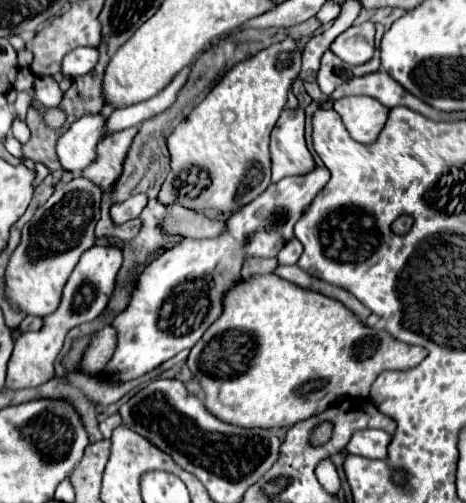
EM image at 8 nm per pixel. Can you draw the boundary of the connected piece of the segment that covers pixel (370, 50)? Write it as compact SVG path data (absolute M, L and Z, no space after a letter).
M364 22L358 26L350 26L332 42L330 50L350 66L368 62L374 54L374 24Z

